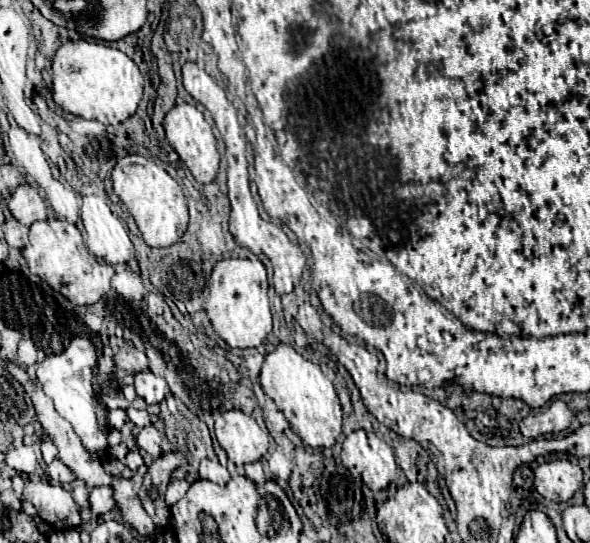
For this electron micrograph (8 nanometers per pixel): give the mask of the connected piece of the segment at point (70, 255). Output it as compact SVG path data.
M48 218L34 222L30 226L30 242L22 250L22 256L26 258L32 274L46 280L52 290L58 290L76 306L96 304L110 290L114 268L108 264L98 264L94 254L90 254L84 246L80 230L66 220Z

